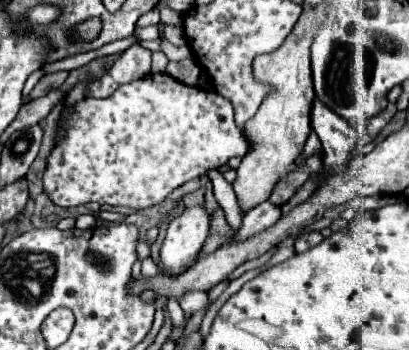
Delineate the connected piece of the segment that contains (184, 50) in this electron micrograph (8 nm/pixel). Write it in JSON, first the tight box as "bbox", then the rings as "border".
{"bbox":[158,24,191,60],"border":[[[158,24],[159,36],[161,39],[161,50],[166,54],[169,60],[182,60],[191,56],[191,50],[188,45],[175,46],[164,36],[164,24]]]}

